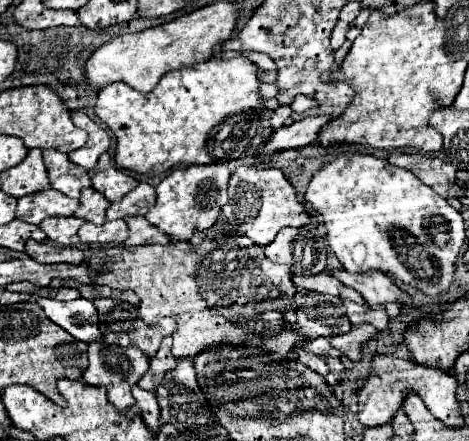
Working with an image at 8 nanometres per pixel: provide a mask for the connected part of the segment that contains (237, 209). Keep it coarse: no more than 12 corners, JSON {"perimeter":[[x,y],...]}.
{"perimeter":[[240,166],[222,208],[258,246],[310,214],[278,168]]}

